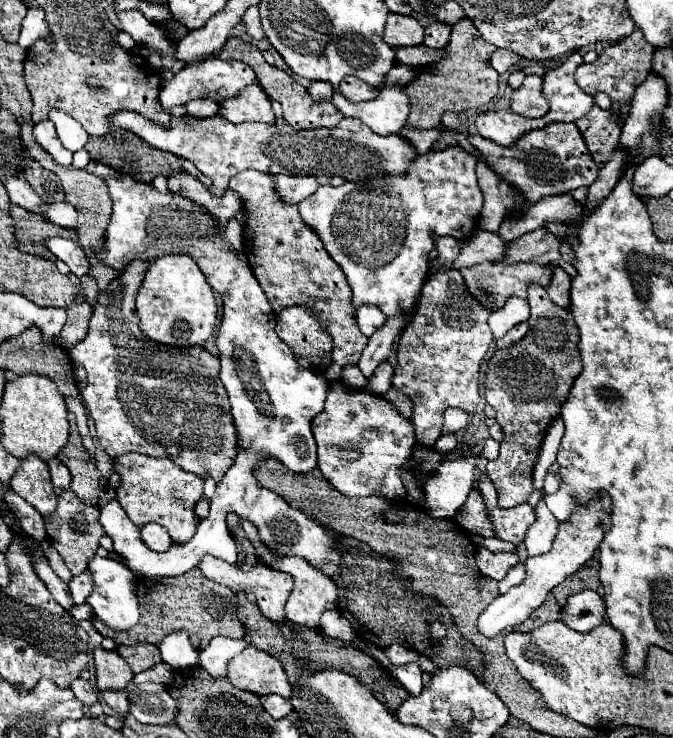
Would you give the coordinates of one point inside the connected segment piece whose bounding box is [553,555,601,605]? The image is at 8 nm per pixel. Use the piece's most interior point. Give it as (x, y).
(587, 578)

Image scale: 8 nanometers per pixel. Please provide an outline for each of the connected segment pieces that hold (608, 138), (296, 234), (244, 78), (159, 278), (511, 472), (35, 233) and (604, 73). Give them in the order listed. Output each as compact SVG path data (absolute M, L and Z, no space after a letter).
M597 105L583 119L577 119L575 125L581 129L593 161L603 167L619 145L621 125L611 119L609 111L603 111Z
M243 171L231 179L231 189L243 197L243 207L249 213L243 229L243 249L247 251L249 265L275 313L295 303L311 307L319 325L329 331L333 339L333 363L339 367L357 365L367 337L355 323L351 289L345 273L323 249L321 239L299 219L297 205L287 205L277 199L273 183L273 177L261 171Z
M211 57L205 59L201 63L195 65L185 65L173 81L165 83L161 87L159 93L159 101L165 109L173 109L177 105L185 105L187 101L199 99L199 97L207 97L215 103L223 103L227 99L233 99L239 92L249 85L259 85L259 79L255 79L255 73L251 71L251 67L243 65L241 61L223 61L219 57Z
M163 255L149 265L137 293L137 317L141 331L163 345L193 347L203 345L215 331L217 303L207 277L189 255Z
M529 287L529 333L507 349L495 351L487 365L485 401L497 411L497 423L503 427L505 439L499 457L487 463L487 475L499 493L499 507L517 507L527 503L533 493L533 465L539 455L547 425L559 415L559 405L581 373L581 357L577 351L579 331L569 309L555 307L543 287Z
M11 205L11 215L15 219L15 237L17 237L19 249L25 253L51 259L47 247L43 247L43 239L51 239L51 237L67 237L79 243L79 235L75 235L75 229L59 227L57 223L47 223L47 219L41 219L41 215L37 213Z
M635 29L627 39L617 41L615 45L609 45L607 49L603 49L599 53L599 57L595 59L595 63L579 65L575 71L577 85L589 95L607 93L615 103L623 103L623 101L629 103L633 99L635 87L639 83L643 83L651 71L653 51L655 49L647 43L647 39L643 39L643 33L639 29Z

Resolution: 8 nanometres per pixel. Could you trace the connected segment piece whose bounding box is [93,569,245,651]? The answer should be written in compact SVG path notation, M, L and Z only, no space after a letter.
M199 569L187 571L185 575L179 575L179 577L155 577L155 579L141 577L137 579L137 591L141 601L141 619L133 629L111 631L103 621L93 619L93 625L97 627L97 631L103 637L113 639L117 645L133 645L143 641L159 645L163 637L179 629L189 633L191 645L197 651L205 649L209 641L217 635L225 635L233 639L245 637L245 627L243 623L239 623L239 617L235 615L237 595L229 587L223 587L219 583L209 583Z

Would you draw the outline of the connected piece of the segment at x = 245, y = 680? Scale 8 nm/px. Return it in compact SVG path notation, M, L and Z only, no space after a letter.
M253 645L245 647L237 657L229 661L227 677L233 687L251 691L255 695L277 693L289 699L293 693L283 665L273 655L267 655L267 651Z

